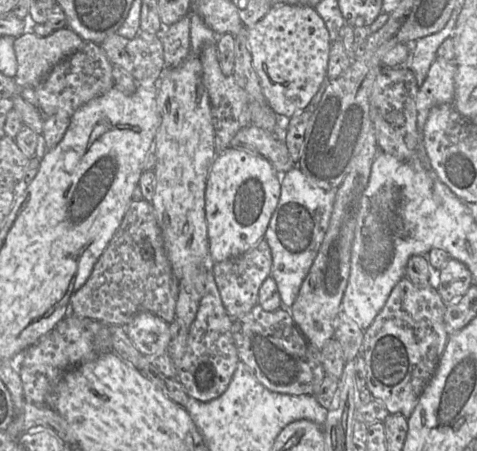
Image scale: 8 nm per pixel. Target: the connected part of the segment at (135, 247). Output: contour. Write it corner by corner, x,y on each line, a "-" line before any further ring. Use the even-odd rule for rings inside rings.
142,199
131,200
124,218
109,241
105,250
94,265
87,281
71,295
69,299
70,313
93,319
103,324
125,326
139,313
150,312
167,323
175,320
175,309
179,294
179,281
173,274
166,256
161,229
151,202

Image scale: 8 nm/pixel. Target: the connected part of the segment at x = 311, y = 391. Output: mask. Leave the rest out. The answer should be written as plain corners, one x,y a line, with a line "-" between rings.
256,304
250,312
233,318
231,331
238,357
268,390
282,394
315,396
326,375
321,351
302,334
289,309
265,311

